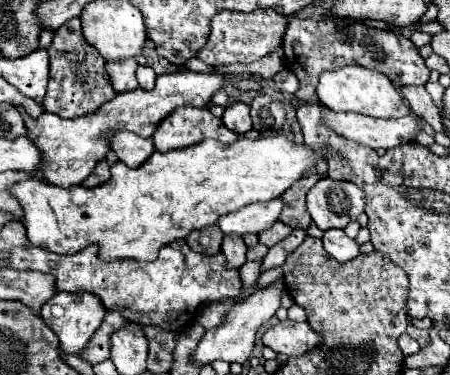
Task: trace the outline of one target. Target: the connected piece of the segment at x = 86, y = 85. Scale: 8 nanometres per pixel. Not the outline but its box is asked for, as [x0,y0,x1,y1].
[42,18,116,118]

